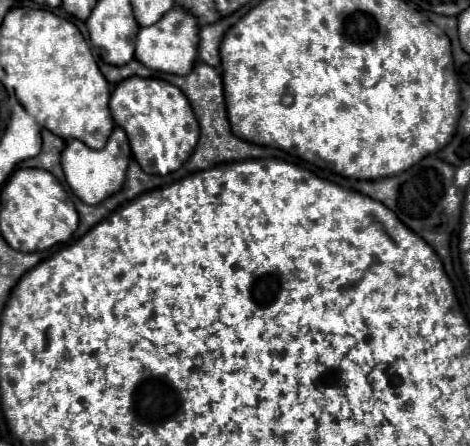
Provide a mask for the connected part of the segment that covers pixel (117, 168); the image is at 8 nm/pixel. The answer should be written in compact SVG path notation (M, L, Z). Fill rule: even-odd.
M116 127L112 131L106 147L98 149L98 151L86 147L78 139L68 141L66 149L62 151L62 169L64 169L66 181L68 181L68 185L72 189L72 193L76 197L80 197L84 203L96 205L96 203L104 201L106 197L110 197L112 193L116 193L122 187L130 159L132 159L132 151L130 151L126 133L120 127Z

